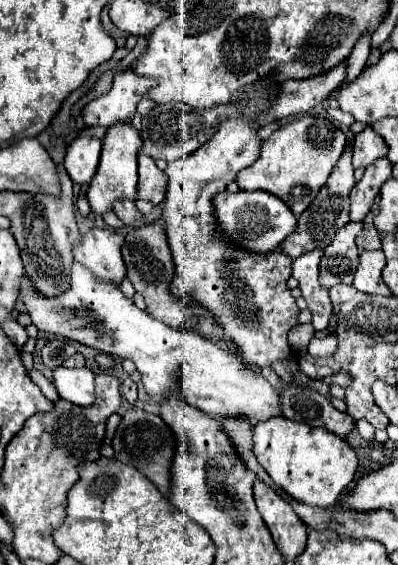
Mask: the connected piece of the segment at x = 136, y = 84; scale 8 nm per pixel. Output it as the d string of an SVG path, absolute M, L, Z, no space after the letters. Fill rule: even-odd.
M132 67L116 73L112 89L84 107L82 111L84 123L88 127L98 127L98 125L110 127L116 121L132 121L136 105L154 85L156 85L154 79L140 77Z

